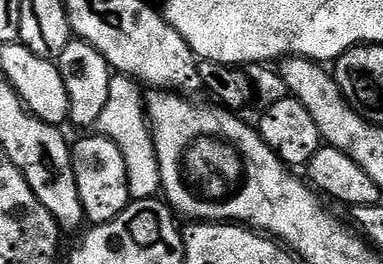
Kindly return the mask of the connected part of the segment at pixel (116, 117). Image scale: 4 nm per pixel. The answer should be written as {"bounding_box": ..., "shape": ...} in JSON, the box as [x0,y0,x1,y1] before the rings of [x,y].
{"bounding_box":[98,75,161,199],"shape":[[[123,75],[113,76],[110,83],[110,96],[106,99],[106,107],[102,110],[98,126],[99,136],[108,137],[114,143],[118,143],[118,147],[122,151],[122,159],[126,159],[126,179],[133,199],[155,197],[161,192],[158,155],[152,138],[152,126],[146,112],[146,97],[143,92],[140,94],[139,88],[141,89],[141,86],[133,78]]]}

